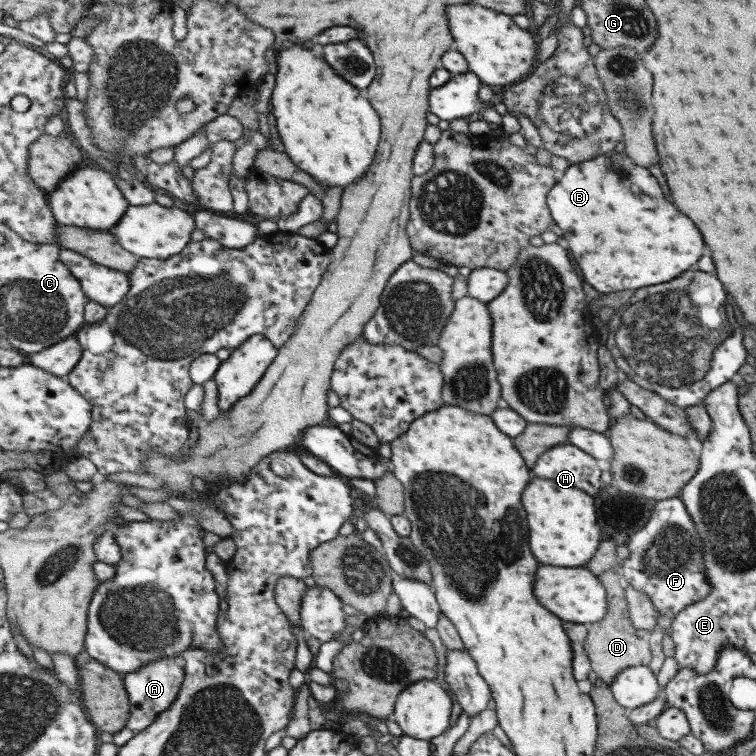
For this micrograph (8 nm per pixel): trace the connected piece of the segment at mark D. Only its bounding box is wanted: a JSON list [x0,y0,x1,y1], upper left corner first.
[585,569,653,686]

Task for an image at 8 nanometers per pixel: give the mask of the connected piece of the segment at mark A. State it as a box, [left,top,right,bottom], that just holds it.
[114,655,186,747]

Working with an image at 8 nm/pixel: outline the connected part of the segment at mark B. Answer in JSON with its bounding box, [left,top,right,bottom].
[548,150,703,294]

